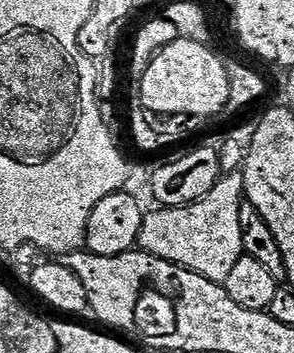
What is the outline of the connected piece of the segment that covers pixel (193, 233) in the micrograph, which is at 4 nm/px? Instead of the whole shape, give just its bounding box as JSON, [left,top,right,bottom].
[139,172,244,284]

